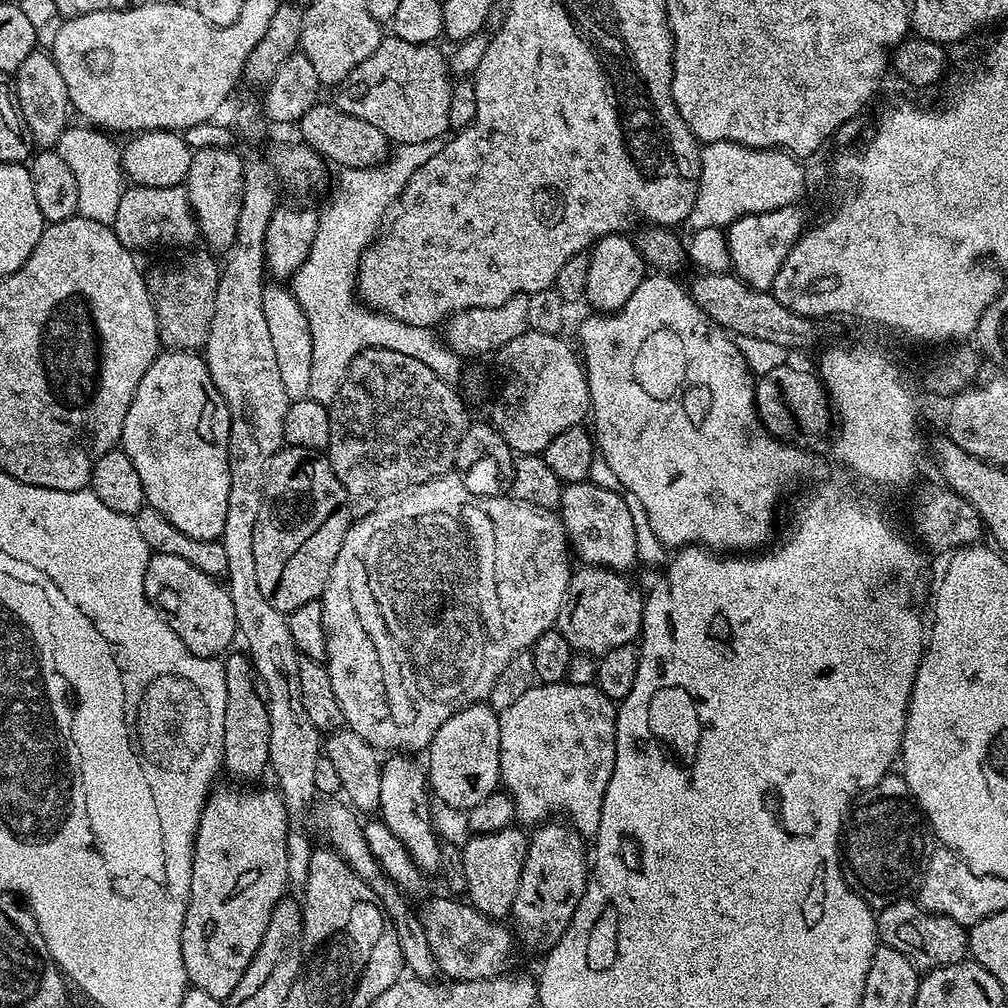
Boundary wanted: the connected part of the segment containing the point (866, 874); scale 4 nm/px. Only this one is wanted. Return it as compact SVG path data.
M889 774L855 796L848 808L842 829L842 867L850 887L873 910L907 897L917 887L930 855L930 832L911 794L903 775Z

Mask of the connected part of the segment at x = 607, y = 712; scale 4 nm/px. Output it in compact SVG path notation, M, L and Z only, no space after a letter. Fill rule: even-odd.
M537 683L526 690L518 702L499 713L500 717L500 782L503 791L514 802L516 820L521 825L540 826L555 812L561 812L567 823L581 837L595 837L602 822L602 802L606 786L614 774L616 761L617 705L595 683Z

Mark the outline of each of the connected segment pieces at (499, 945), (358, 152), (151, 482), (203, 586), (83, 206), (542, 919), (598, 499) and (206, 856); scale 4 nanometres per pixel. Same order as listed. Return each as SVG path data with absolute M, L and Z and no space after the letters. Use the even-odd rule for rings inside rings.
M447 895L436 896L419 913L430 946L430 954L439 971L453 980L491 980L499 977L514 948L514 932L507 923L490 920L471 904ZM452 899L452 900L447 900ZM458 900L461 900L458 901Z
M318 102L298 122L300 138L317 152L323 154L329 161L334 160L345 168L375 168L385 163L390 155L390 141L378 126L370 126L370 122L362 122L362 118L354 118L336 108L335 103Z
M168 350L156 357L154 363L142 374L142 382L138 382L138 390L135 398L130 402L130 410L126 410L126 422L122 426L120 444L122 450L134 462L134 470L138 470L138 478L142 478L142 490L147 507L152 512L161 512L168 519L168 523L178 526L182 534L188 534L190 538L199 540L220 540L223 528L226 526L227 502L230 495L231 466L228 461L228 408L224 400L212 384L208 373L208 363L203 355L192 350Z
M165 552L149 555L144 589L149 600L163 612L164 619L172 627L174 634L178 634L180 641L194 654L219 657L229 651L228 643L237 639L234 602L227 587L198 570L198 566L190 566L186 558Z
M69 126L58 138L54 150L70 166L78 182L78 213L94 222L112 226L118 212L119 200L126 189L126 175L121 164L121 149L107 131L95 126Z
M560 823L537 827L531 833L518 894L514 894L510 916L516 919L519 947L521 944L528 952L543 953L560 939L588 885L590 860L584 857L585 841L567 823Z
M593 482L578 484L564 484L564 493L560 499L558 515L564 521L564 528L568 531L568 542L573 553L581 556L583 563L588 566L611 568L613 572L631 573L631 568L638 564L638 547L635 541L634 519L630 516L623 495L614 490L604 489Z
M219 788L208 794L192 847L182 962L191 987L206 990L210 998L224 1002L242 982L242 974L246 974L246 966L250 966L262 934L270 926L274 906L285 899L284 890L290 886L286 854L290 809L273 789L239 792L236 788Z

